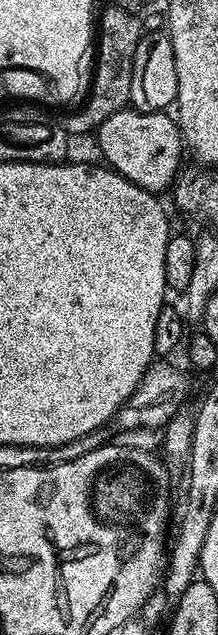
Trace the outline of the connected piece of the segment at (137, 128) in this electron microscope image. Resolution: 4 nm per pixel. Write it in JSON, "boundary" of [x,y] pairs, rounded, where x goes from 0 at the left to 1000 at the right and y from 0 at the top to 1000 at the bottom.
{"boundary":[[[569,172],[518,178],[445,202],[454,238],[477,244],[486,261],[541,269],[610,291],[670,301],[748,304],[803,282],[821,255],[849,246],[839,208],[766,175],[624,175]]]}

